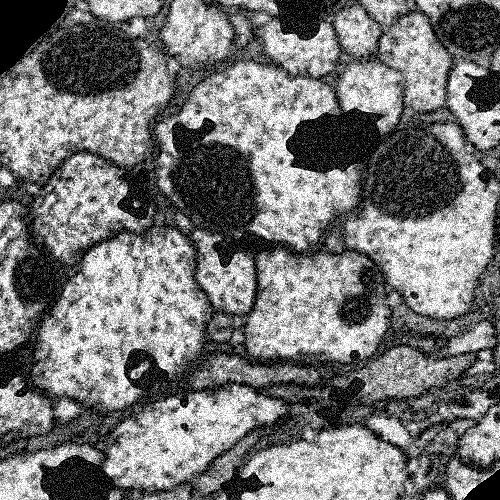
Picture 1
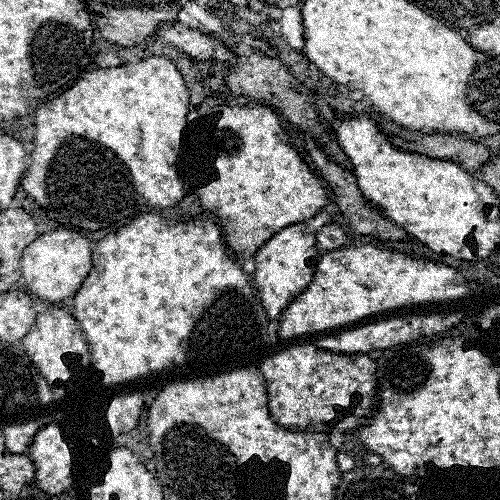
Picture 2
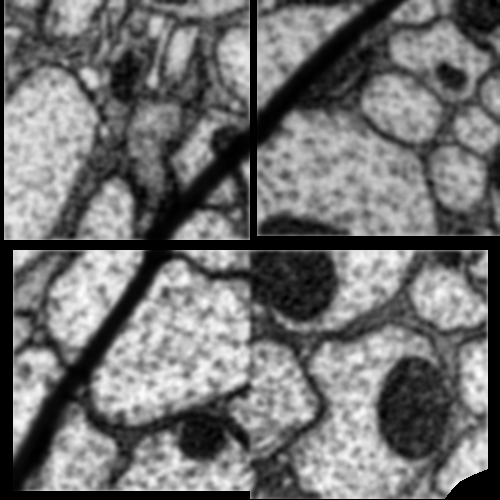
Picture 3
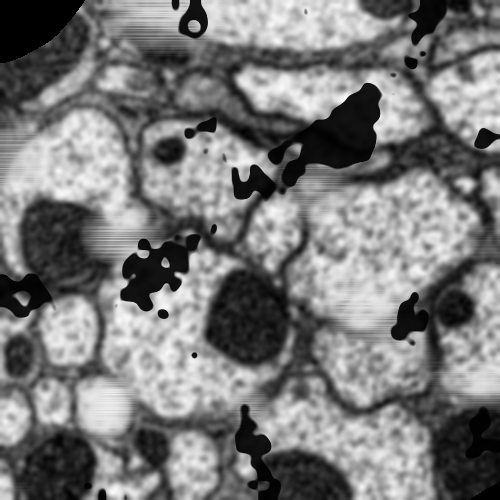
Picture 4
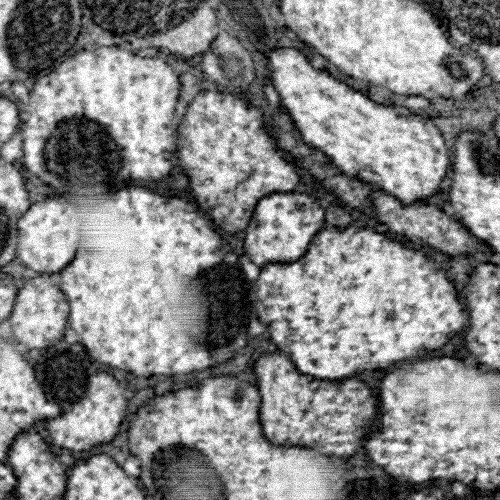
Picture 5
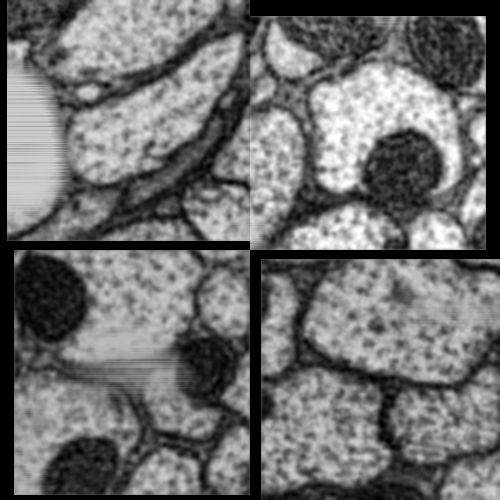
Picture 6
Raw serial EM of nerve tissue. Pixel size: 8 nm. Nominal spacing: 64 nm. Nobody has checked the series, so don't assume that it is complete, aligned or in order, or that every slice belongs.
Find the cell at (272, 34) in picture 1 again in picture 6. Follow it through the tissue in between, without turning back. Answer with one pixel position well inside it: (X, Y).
(225, 305)

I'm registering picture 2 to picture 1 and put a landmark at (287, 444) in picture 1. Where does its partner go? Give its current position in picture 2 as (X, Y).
(375, 108)

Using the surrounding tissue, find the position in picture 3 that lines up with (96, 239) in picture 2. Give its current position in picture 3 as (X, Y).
(351, 109)

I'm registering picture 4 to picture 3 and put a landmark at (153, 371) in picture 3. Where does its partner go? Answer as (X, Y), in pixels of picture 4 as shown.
(420, 239)

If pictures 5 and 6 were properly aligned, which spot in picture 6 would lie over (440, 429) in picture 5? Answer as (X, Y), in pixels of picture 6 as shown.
(320, 438)

